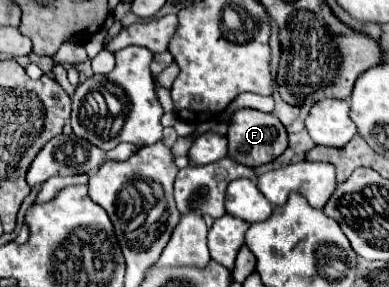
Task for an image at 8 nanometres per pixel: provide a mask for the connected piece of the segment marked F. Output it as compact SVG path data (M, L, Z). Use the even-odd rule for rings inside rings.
M240 108L232 114L228 128L228 156L244 166L262 166L276 160L288 146L288 134L284 124L274 116L252 108Z

